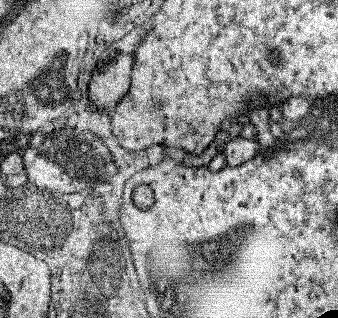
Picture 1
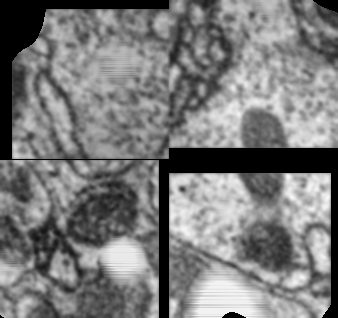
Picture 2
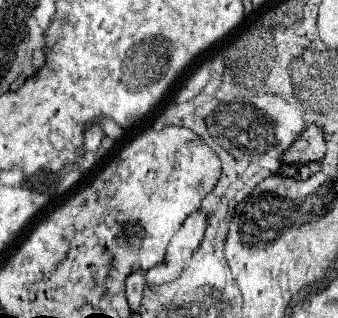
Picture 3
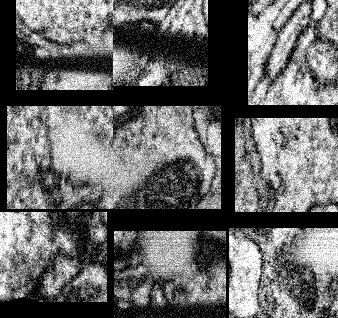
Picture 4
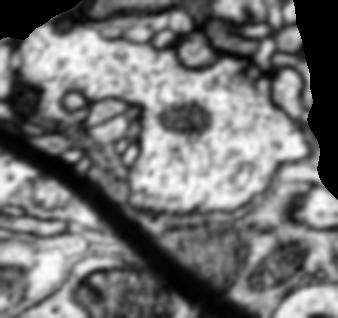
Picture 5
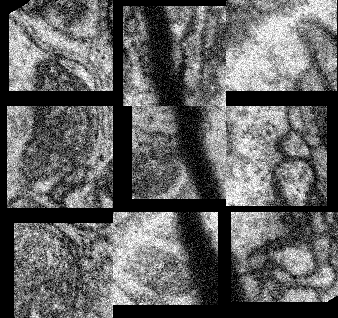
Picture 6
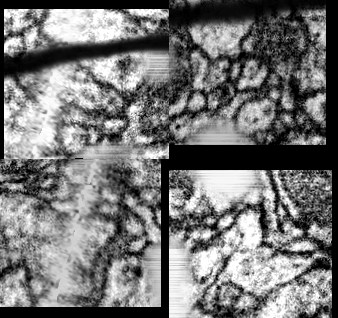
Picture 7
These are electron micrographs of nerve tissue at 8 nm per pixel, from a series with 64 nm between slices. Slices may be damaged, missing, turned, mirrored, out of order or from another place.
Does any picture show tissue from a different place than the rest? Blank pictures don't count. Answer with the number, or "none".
7

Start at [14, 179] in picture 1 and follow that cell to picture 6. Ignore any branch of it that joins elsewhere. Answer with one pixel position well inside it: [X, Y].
[81, 199]

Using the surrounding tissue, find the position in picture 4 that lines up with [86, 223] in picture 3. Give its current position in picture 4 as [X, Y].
[19, 169]

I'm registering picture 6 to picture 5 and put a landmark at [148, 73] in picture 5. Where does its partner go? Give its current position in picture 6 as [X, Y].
[261, 137]

